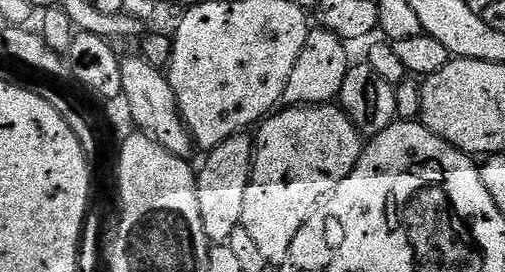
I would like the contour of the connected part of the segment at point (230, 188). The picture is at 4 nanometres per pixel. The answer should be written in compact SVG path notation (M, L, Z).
M248 133L231 136L214 150L208 151L201 170L199 166L196 171L199 216L203 216L203 232L207 232L210 243L228 243L231 232L241 226L243 200L247 196L247 184L253 171L253 144L254 139Z

